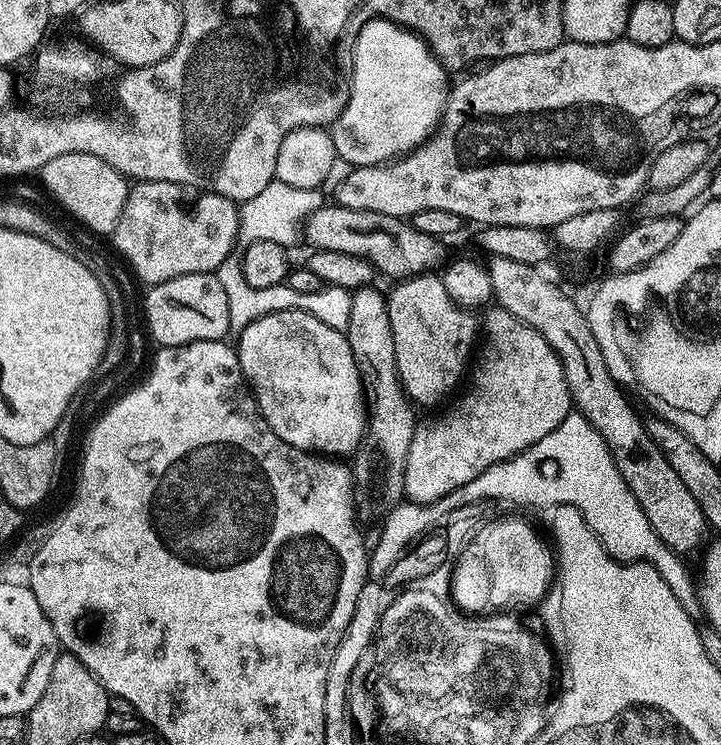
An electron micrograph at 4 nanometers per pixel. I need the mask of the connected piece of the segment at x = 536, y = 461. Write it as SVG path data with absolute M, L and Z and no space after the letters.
M569 413L558 427L542 438L542 441L502 463L488 467L478 476L478 479L480 479L480 497L484 502L502 500L520 506L532 506L536 510L543 510L546 506L574 505L586 518L593 534L600 537L600 545L607 550L612 559L620 561L621 564L641 562L655 564L658 574L662 574L670 590L674 590L676 597L682 600L682 610L686 610L686 614L690 614L690 618L694 621L700 622L705 619L704 607L698 598L697 585L695 583L692 585L692 580L688 577L683 562L680 561L683 559L677 553L670 552L668 547L660 542L658 534L654 534L650 522L644 518L638 502L626 486L625 479L618 472L612 452L605 444L605 440L592 423L580 413Z

